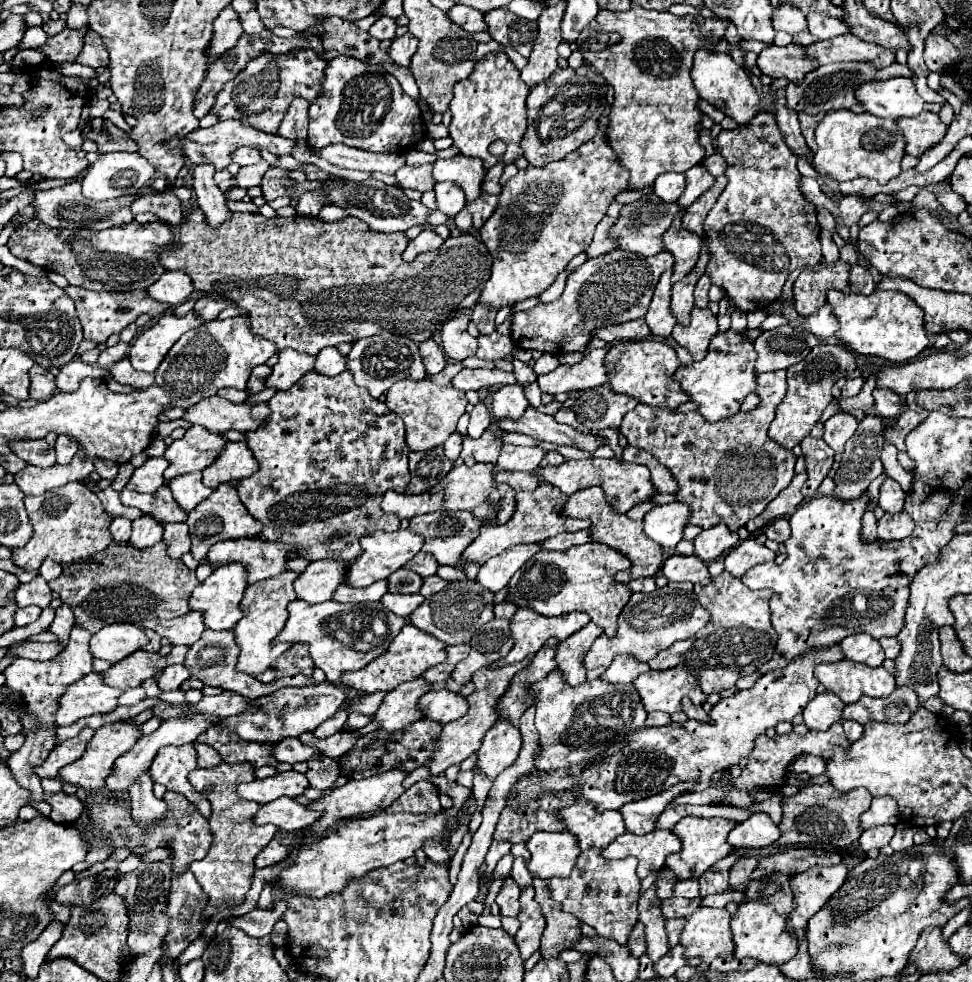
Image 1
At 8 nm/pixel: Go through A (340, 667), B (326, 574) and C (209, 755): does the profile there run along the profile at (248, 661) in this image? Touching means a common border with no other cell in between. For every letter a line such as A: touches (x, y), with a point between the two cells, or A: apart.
A: touches (284, 624)
B: touches (294, 588)
C: apart

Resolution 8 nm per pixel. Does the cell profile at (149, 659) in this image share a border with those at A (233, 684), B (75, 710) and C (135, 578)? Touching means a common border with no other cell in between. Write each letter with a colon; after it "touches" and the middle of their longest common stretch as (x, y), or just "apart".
A: touches (185, 655)
B: touches (108, 684)
C: touches (181, 645)

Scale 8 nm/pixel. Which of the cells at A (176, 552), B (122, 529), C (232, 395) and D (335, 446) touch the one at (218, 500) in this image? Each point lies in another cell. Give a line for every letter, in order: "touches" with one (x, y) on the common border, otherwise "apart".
A: touches (189, 535)
B: apart
C: apart
D: touches (249, 511)

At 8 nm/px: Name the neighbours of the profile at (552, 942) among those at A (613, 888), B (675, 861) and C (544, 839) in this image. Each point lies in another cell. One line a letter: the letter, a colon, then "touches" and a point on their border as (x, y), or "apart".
A: touches (561, 904)
B: apart
C: touches (540, 876)

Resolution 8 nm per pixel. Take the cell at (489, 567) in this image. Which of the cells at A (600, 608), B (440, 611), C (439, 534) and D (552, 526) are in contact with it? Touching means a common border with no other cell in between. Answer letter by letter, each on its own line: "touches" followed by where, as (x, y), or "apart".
A: touches (521, 566)
B: touches (485, 587)
C: touches (478, 572)
D: touches (508, 548)

